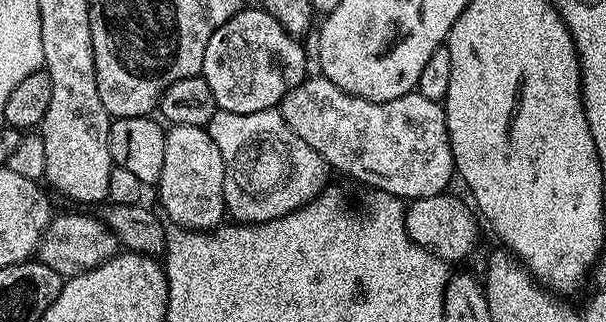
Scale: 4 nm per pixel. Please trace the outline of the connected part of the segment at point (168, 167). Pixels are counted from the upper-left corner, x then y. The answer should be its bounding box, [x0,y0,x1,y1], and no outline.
[158,126,226,232]

